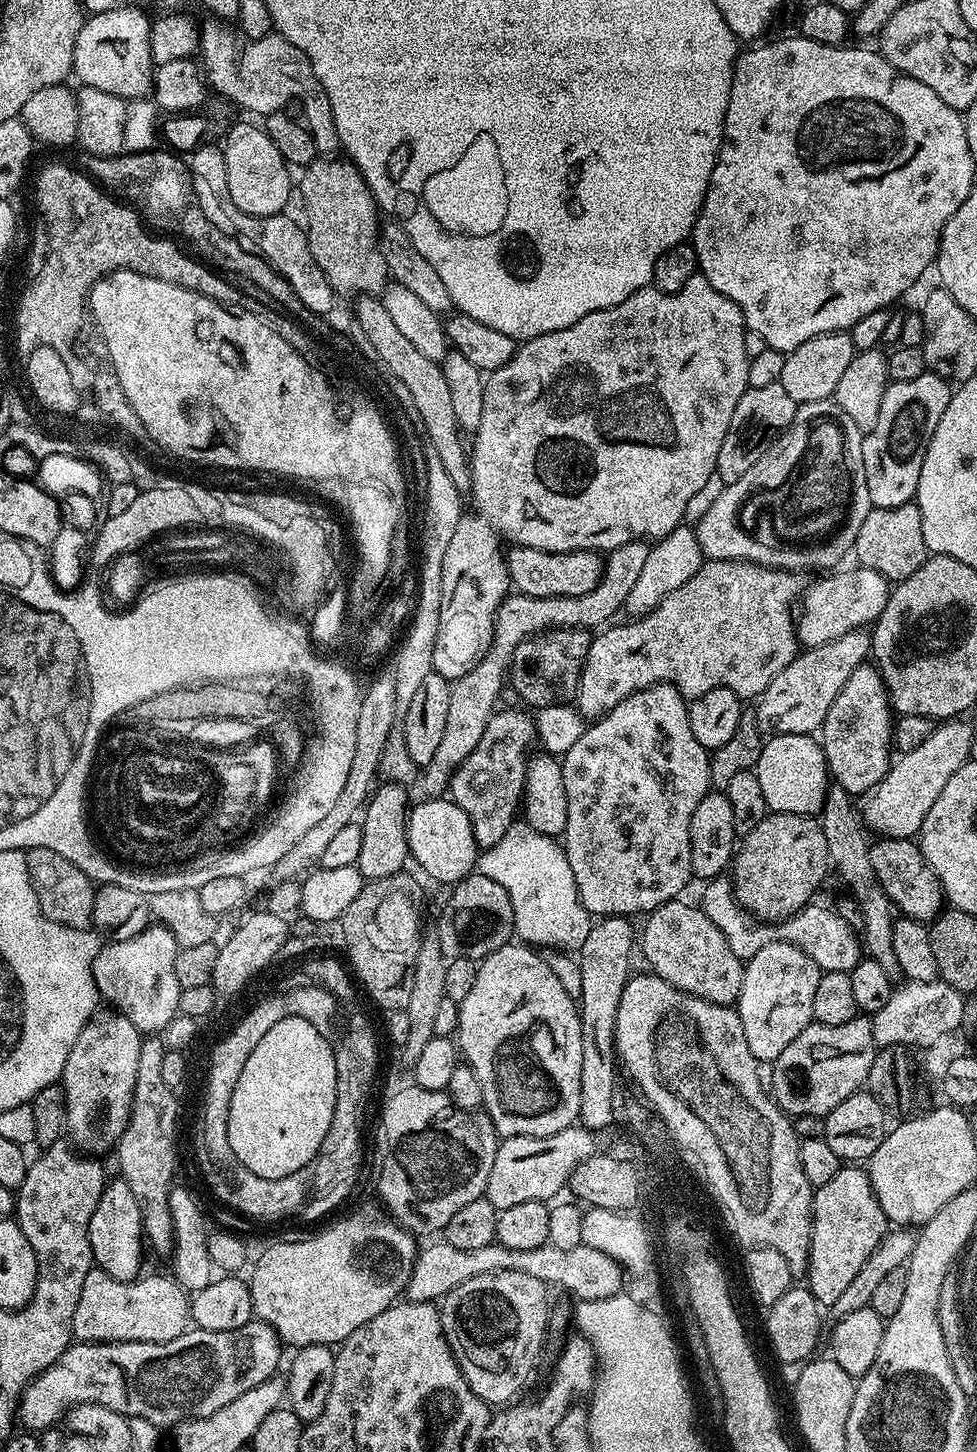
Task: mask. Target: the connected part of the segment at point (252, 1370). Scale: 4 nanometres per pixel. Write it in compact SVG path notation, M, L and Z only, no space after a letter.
M255 1318L250 1322L246 1322L246 1326L238 1326L238 1330L211 1332L210 1330L193 1327L187 1332L183 1332L178 1338L170 1338L170 1342L158 1342L157 1344L147 1344L146 1342L120 1342L118 1344L85 1344L83 1342L73 1342L61 1354L58 1362L54 1362L42 1374L38 1374L24 1387L24 1392L20 1395L18 1405L18 1420L19 1423L21 1420L28 1427L25 1429L29 1433L38 1434L44 1428L59 1425L65 1419L68 1409L73 1408L75 1404L94 1402L98 1406L110 1406L110 1410L114 1410L126 1417L146 1418L147 1421L156 1424L157 1429L163 1430L163 1428L168 1427L168 1429L171 1429L173 1426L181 1424L183 1420L206 1418L210 1414L214 1414L214 1410L222 1410L222 1406L230 1406L230 1402L234 1402L234 1398L242 1398L242 1394L246 1394L246 1390L254 1390L254 1386L273 1379L277 1375L276 1367L280 1364L280 1351L282 1351L282 1345L278 1334L264 1320Z

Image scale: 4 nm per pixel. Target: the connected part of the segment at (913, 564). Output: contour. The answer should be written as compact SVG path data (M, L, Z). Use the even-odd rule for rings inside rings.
M915 502L893 508L872 508L866 514L866 522L862 522L862 530L858 530L855 563L861 568L878 570L890 582L910 578L929 555L926 538L922 538L922 514Z

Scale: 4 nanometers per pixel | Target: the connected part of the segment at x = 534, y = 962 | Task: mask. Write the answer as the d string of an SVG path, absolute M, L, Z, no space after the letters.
M510 942L494 954L484 957L476 965L476 977L470 994L466 994L460 1006L460 1027L458 1029L458 1048L463 1059L478 1074L478 1082L482 1085L482 1105L492 1125L501 1137L509 1136L553 1136L558 1130L573 1127L580 1115L580 1095L582 1094L582 1030L580 1029L580 1014L577 1001L566 994L562 982L558 982L558 974L550 970L547 959L535 947L523 942Z

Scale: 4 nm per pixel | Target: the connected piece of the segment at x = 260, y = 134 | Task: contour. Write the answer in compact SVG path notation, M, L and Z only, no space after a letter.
M233 123L228 129L227 136L223 137L222 147L226 158L226 182L230 186L230 198L234 198L234 206L251 216L279 216L285 211L288 204L288 195L294 192L294 176L291 176L290 166L278 154L278 146L270 142L263 127L252 124Z

